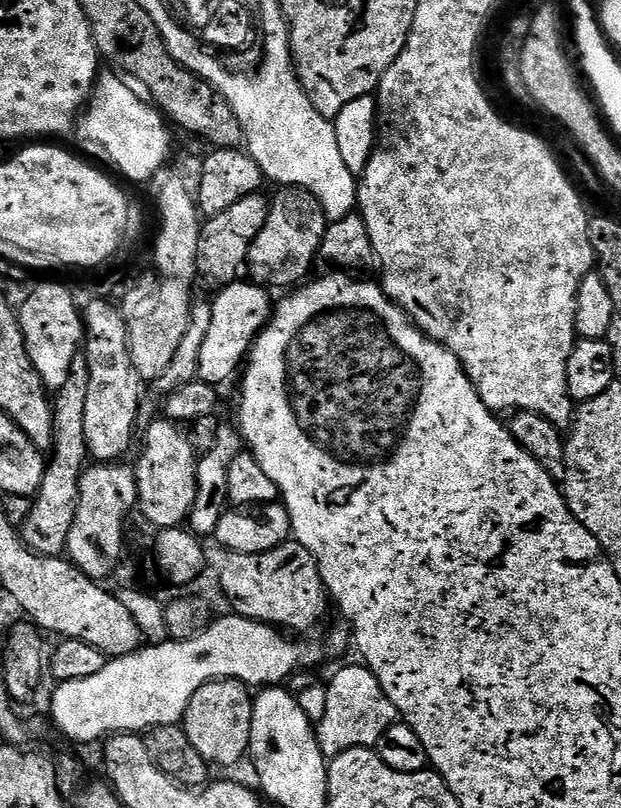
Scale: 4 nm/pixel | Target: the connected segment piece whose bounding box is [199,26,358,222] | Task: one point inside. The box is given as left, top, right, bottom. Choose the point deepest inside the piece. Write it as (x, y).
(293, 145)

